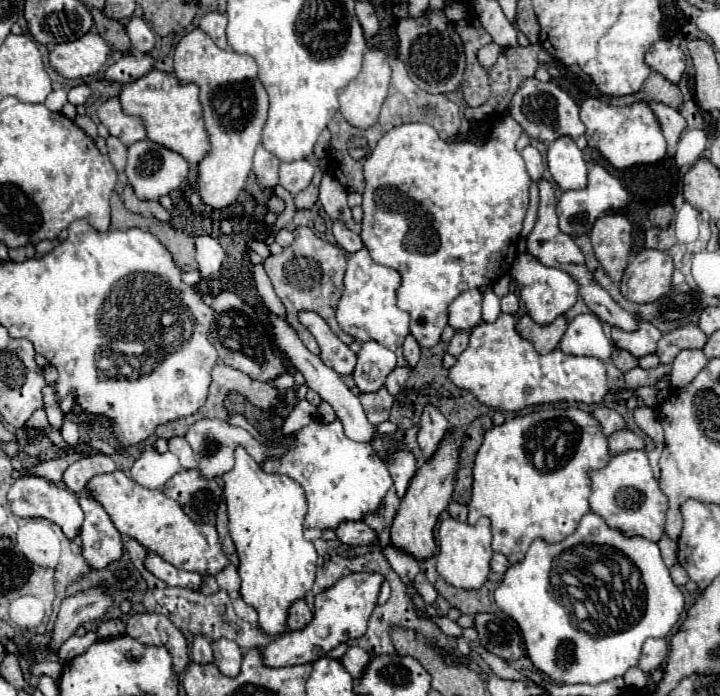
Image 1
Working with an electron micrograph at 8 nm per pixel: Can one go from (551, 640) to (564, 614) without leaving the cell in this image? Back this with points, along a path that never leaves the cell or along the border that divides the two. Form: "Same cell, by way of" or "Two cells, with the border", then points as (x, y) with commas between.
Same cell, by way of (554, 627)

